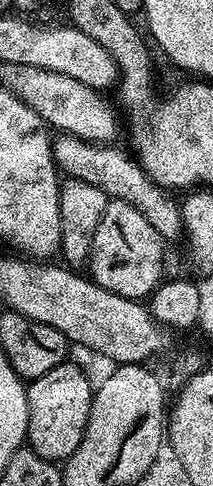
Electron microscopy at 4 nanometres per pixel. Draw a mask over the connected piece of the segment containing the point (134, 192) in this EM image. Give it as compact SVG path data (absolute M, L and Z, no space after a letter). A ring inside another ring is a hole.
M61 132L52 142L52 158L56 160L56 168L65 178L74 177L79 181L90 183L90 187L98 187L113 201L125 201L134 207L165 239L180 237L180 205L173 194L148 178L139 161L128 157L112 143L84 141L75 135ZM60 137L60 138L59 138Z

